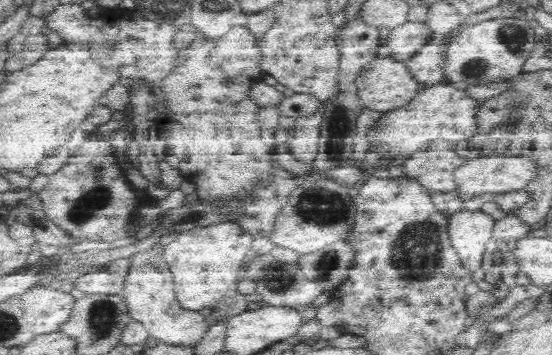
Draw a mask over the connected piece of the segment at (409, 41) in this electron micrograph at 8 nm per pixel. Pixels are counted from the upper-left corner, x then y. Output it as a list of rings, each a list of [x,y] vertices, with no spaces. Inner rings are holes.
[[[406,21],[390,31],[386,43],[392,58],[405,62],[430,45],[431,39],[432,29],[426,22]]]

